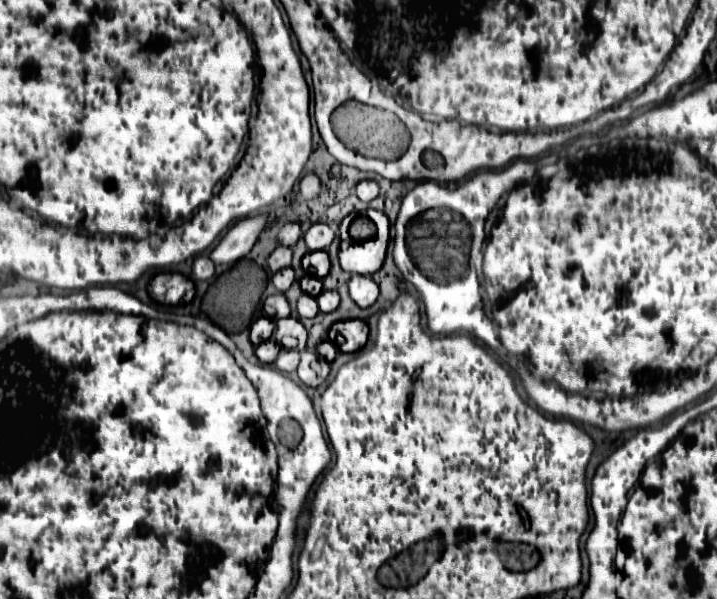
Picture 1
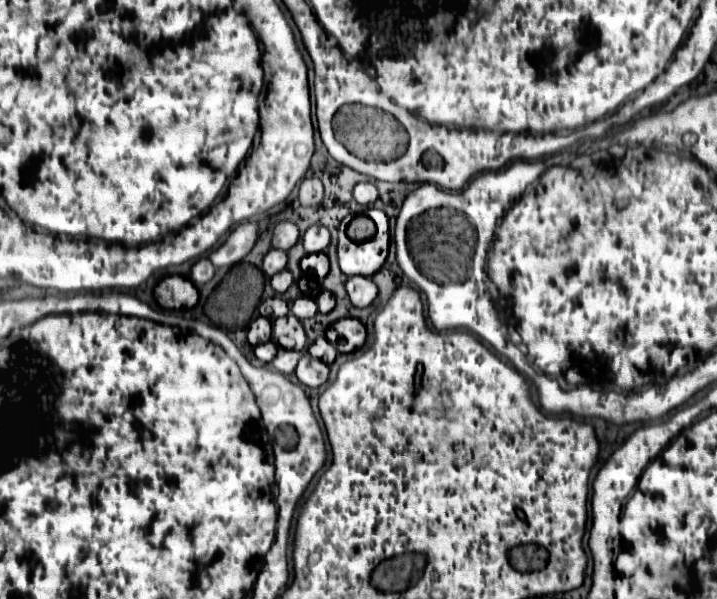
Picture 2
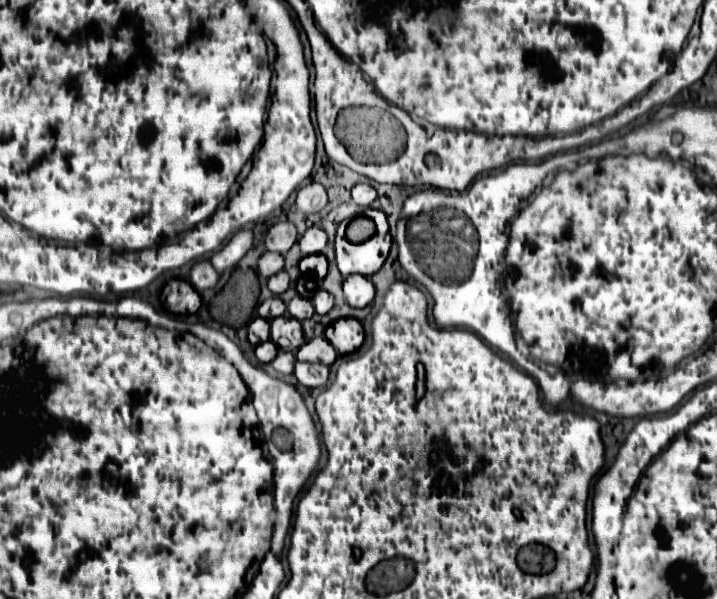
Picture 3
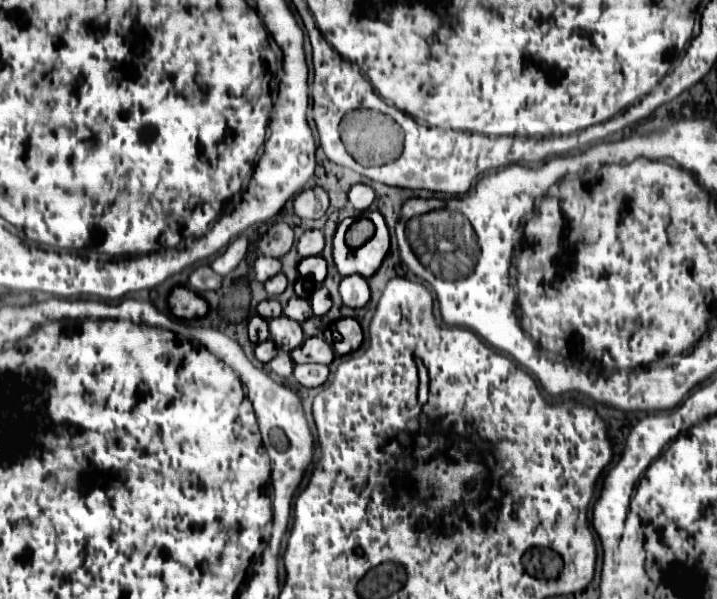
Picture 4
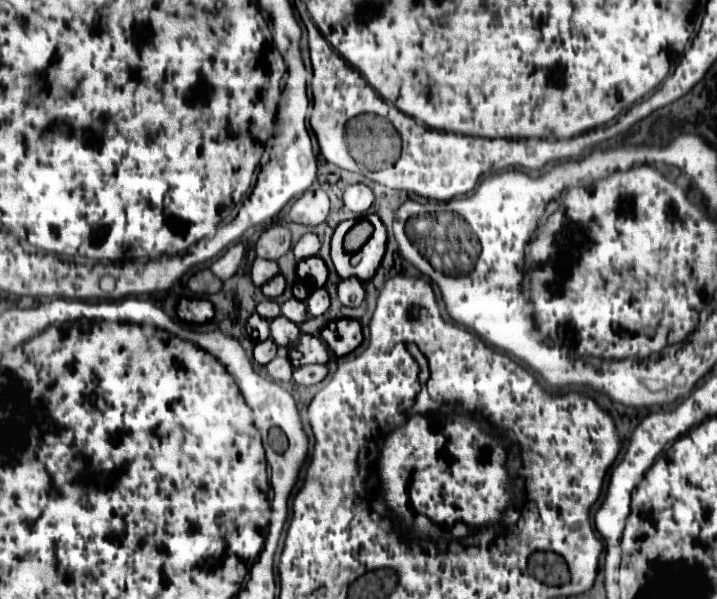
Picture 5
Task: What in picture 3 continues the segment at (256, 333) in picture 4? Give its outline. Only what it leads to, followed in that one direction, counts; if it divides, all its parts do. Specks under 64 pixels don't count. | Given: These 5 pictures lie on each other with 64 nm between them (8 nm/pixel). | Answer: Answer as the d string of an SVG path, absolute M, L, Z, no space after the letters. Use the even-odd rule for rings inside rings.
M254 318L250 324L248 324L248 340L250 340L250 344L260 344L260 342L266 342L266 340L270 340L270 324L268 324L268 320L264 320L264 318Z

